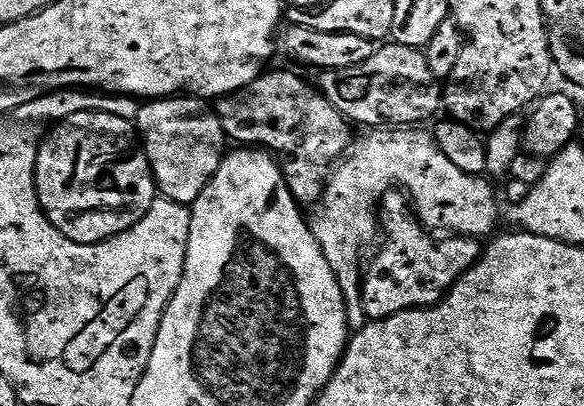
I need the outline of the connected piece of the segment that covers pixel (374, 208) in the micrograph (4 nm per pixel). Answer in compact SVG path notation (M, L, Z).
M402 126L397 130L370 130L365 133L367 136L359 140L357 137L331 171L322 189L322 199L313 205L314 217L311 215L308 223L316 242L320 242L324 250L324 258L328 258L328 266L332 266L332 274L336 274L336 282L340 282L349 333L359 332L368 323L362 314L362 255L366 248L373 249L379 239L378 206L383 194L395 185L408 197L427 229L447 228L447 233L471 238L489 237L495 231L498 204L494 201L491 181L464 174L441 152L440 146L436 146L429 131L418 131L422 130Z

